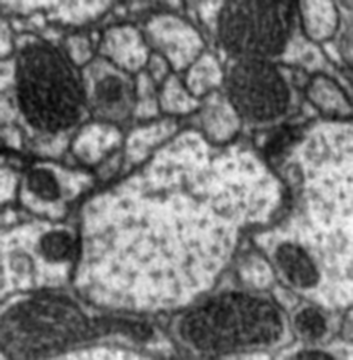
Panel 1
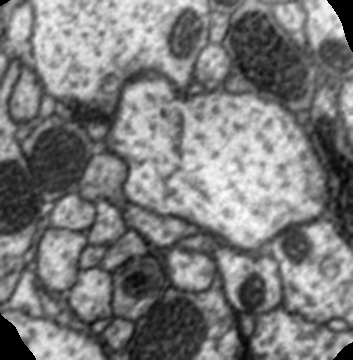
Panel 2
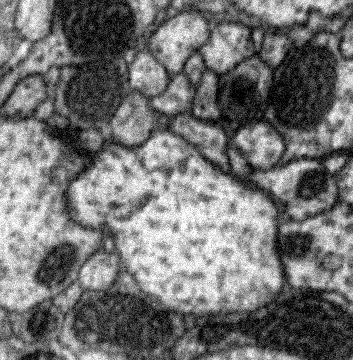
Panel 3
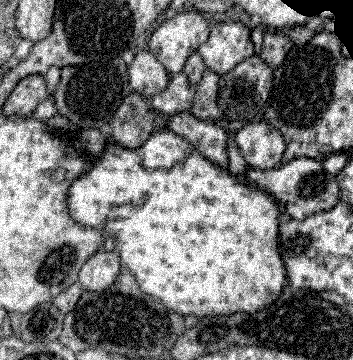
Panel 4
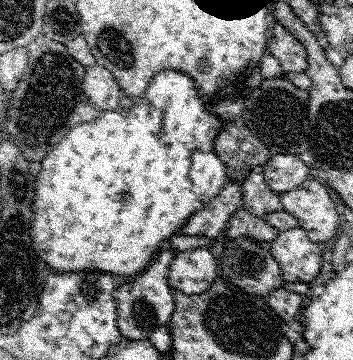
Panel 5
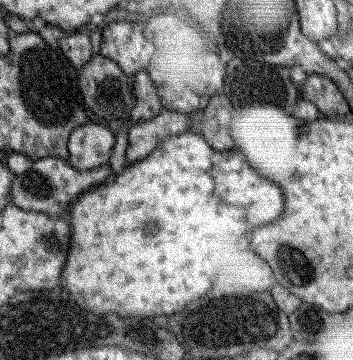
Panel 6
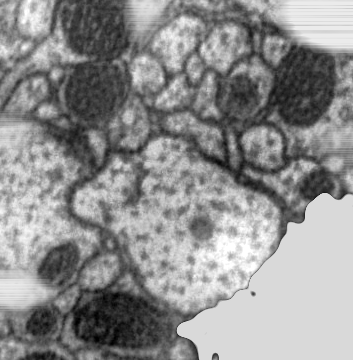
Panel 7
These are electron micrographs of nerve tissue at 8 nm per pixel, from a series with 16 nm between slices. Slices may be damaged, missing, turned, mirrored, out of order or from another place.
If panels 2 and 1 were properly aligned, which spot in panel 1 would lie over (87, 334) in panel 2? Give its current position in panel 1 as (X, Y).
(94, 22)

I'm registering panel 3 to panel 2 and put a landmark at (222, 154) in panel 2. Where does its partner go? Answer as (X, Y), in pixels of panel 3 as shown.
(178, 232)

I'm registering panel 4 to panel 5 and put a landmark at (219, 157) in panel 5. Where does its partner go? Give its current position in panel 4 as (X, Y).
(144, 142)

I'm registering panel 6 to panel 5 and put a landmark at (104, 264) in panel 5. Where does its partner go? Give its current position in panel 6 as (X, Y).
(80, 234)

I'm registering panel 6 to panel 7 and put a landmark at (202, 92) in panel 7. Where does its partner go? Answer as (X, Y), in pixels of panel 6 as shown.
(150, 92)

